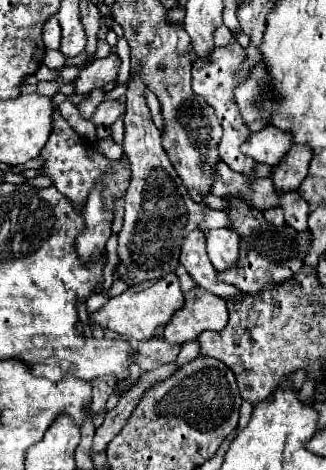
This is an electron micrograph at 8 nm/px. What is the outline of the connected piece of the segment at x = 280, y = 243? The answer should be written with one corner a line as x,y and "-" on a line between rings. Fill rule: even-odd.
230,199
232,209
226,213
232,219
232,229
240,235
240,259
238,265
232,269
226,269
218,273
218,281
224,281
228,285
234,285
242,289
244,293
260,293
264,285
270,283
282,283
288,281
300,267
304,265
304,255
310,249
310,233
298,233
290,227
274,227
264,219
264,213
258,209
252,209
240,199

